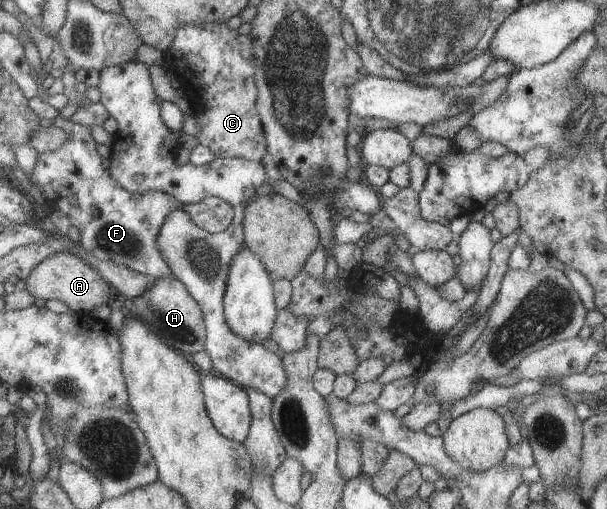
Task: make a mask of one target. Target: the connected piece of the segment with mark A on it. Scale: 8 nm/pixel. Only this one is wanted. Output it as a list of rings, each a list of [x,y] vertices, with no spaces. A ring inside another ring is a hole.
[[[66,249],[43,258],[33,266],[25,278],[25,289],[28,294],[40,300],[60,300],[68,306],[70,311],[77,312],[86,318],[92,309],[105,304],[113,293],[113,289],[94,268]]]

